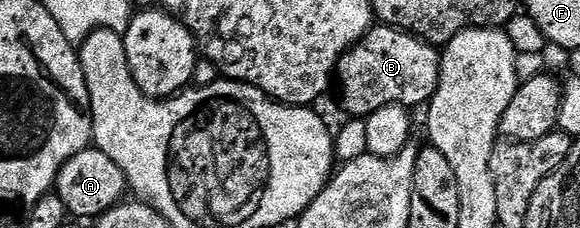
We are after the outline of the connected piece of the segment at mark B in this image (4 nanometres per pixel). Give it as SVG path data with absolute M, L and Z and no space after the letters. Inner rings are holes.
M375 25L337 62L335 83L341 86L341 105L352 118L368 116L388 104L400 103L415 109L434 95L440 79L441 53L438 48L395 27Z

